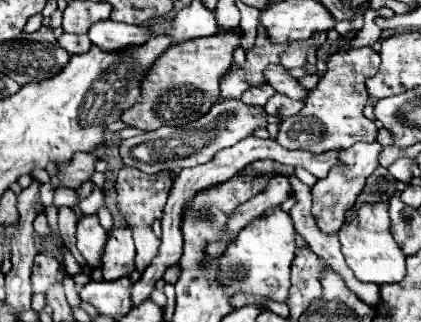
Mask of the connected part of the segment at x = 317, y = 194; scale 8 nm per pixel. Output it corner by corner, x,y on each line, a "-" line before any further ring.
358,142
352,148
342,150
342,156
340,156
342,162
338,166
334,166
326,178
318,180
312,186
312,200
314,200
312,214
314,214
320,230
324,230
324,232
338,232
340,230
340,226
344,222
344,212
354,204
356,196
360,194
360,188
364,186
364,180
380,166
378,164
380,152
382,152
380,142
372,142
372,144

